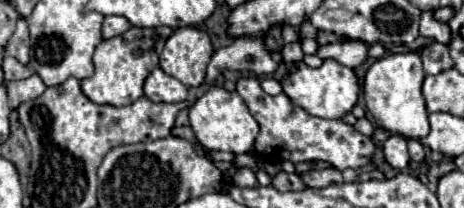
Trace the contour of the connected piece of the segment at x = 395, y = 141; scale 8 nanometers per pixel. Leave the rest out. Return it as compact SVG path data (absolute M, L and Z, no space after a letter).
M402 135L388 137L386 143L384 143L384 157L386 157L386 161L394 169L398 169L398 171L406 169L408 167L408 161L410 161L408 147L406 147L406 139Z

